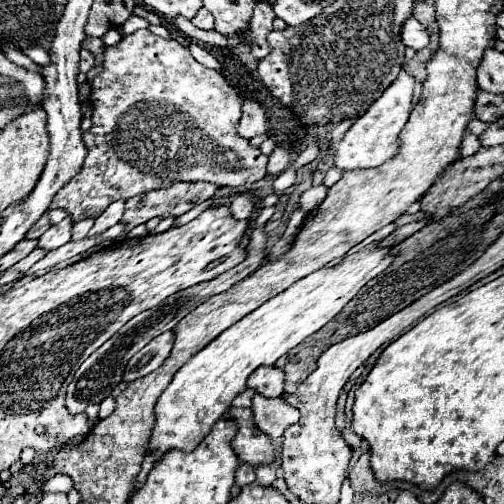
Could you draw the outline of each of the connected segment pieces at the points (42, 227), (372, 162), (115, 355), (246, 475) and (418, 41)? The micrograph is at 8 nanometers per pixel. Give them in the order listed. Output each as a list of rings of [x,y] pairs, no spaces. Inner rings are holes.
[[[43,214],[31,228],[29,228],[29,232],[27,232],[27,238],[39,238],[47,228],[49,228],[51,224],[49,224],[49,218],[47,218],[47,214]]]
[[[401,72],[399,78],[381,94],[379,100],[369,106],[369,110],[357,118],[357,122],[347,130],[345,138],[335,146],[335,166],[343,170],[355,168],[373,168],[387,162],[397,152],[397,136],[403,130],[405,122],[409,120],[411,100],[413,100],[413,86],[415,78],[407,72]]]
[[[255,230],[251,234],[251,240],[247,244],[247,256],[241,264],[237,264],[235,268],[231,268],[229,272],[213,278],[213,280],[207,280],[207,282],[201,282],[201,284],[195,284],[193,288],[185,288],[185,292],[177,292],[173,296],[169,296],[169,300],[165,300],[159,308],[155,310],[145,310],[137,316],[133,316],[115,336],[109,338],[109,342],[105,342],[101,348],[97,348],[83,364],[81,368],[75,372],[75,378],[73,382],[69,384],[67,388],[67,410],[71,414],[79,414],[79,412],[85,412],[87,406],[91,404],[101,404],[107,396],[111,396],[113,388],[121,382],[123,378],[123,372],[125,372],[125,366],[129,362],[129,358],[141,350],[143,346],[147,346],[155,336],[159,336],[161,332],[165,330],[171,330],[175,328],[175,324],[187,316],[193,308],[197,308],[199,304],[203,304],[207,298],[219,294],[219,292],[225,292],[229,290],[231,286],[235,286],[237,282],[241,282],[243,278],[247,278],[253,270],[257,270],[263,262],[265,262],[265,242],[267,242],[267,236],[259,230]]]
[[[241,464],[235,472],[235,484],[243,488],[245,484],[251,484],[251,482],[255,482],[255,470],[249,464]]]
[[[413,16],[409,20],[405,20],[405,24],[401,28],[401,40],[405,46],[411,46],[415,50],[429,46],[429,34],[427,34],[425,26],[421,22],[417,22]]]

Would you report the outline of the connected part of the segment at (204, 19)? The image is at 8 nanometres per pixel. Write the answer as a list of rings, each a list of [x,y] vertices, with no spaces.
[[[201,8],[199,12],[197,12],[197,16],[193,16],[193,20],[191,20],[195,26],[199,26],[199,28],[205,28],[205,30],[211,30],[213,28],[213,16],[211,16],[211,12],[207,12],[205,8]]]

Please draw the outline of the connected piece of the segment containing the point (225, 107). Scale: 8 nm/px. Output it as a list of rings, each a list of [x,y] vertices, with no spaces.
[[[137,30],[129,36],[123,36],[119,40],[117,46],[111,46],[111,48],[105,48],[105,58],[103,58],[103,72],[91,82],[91,108],[93,108],[93,126],[91,130],[87,130],[83,134],[83,144],[87,148],[87,156],[85,156],[85,162],[81,166],[81,170],[77,172],[77,176],[73,176],[73,180],[69,180],[53,198],[51,202],[51,208],[63,208],[71,214],[73,222],[79,222],[83,218],[97,218],[101,216],[101,212],[115,200],[127,200],[127,198],[133,198],[137,194],[143,194],[143,192],[149,192],[149,190],[155,190],[155,188],[167,188],[169,184],[175,184],[175,182],[197,182],[197,180],[207,180],[207,182],[213,182],[217,186],[229,186],[229,188],[235,188],[235,190],[245,190],[249,188],[251,184],[259,182],[267,172],[265,172],[265,166],[267,166],[267,156],[261,154],[259,148],[253,148],[251,144],[247,144],[247,140],[239,138],[235,134],[235,126],[241,118],[241,98],[237,96],[237,92],[227,84],[227,80],[217,72],[217,70],[211,70],[211,68],[205,68],[203,64],[199,64],[185,46],[181,46],[177,40],[163,40],[159,36],[153,36],[151,30]]]

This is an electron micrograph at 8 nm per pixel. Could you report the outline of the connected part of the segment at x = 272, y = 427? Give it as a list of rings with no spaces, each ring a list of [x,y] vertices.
[[[255,394],[251,410],[255,414],[257,428],[261,428],[261,432],[265,432],[267,436],[271,436],[273,440],[281,438],[283,432],[285,432],[285,428],[289,424],[295,424],[299,420],[299,416],[301,416],[297,412],[297,408],[293,408],[285,400],[285,396],[277,396],[277,398],[269,400],[267,396]]]

